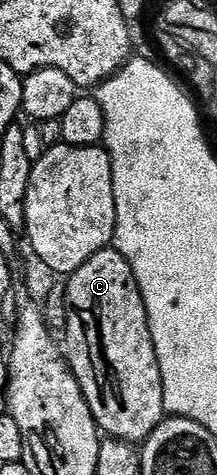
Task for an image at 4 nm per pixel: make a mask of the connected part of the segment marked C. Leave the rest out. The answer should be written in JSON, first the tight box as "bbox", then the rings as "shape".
{"bbox":[63,247,167,443],"shape":[[[115,247],[91,255],[83,267],[68,274],[66,287],[67,327],[63,345],[67,350],[69,368],[85,396],[97,428],[106,438],[130,443],[144,443],[167,414],[163,403],[163,375],[151,339],[147,307],[139,291],[139,283],[131,271],[131,263]]]}

